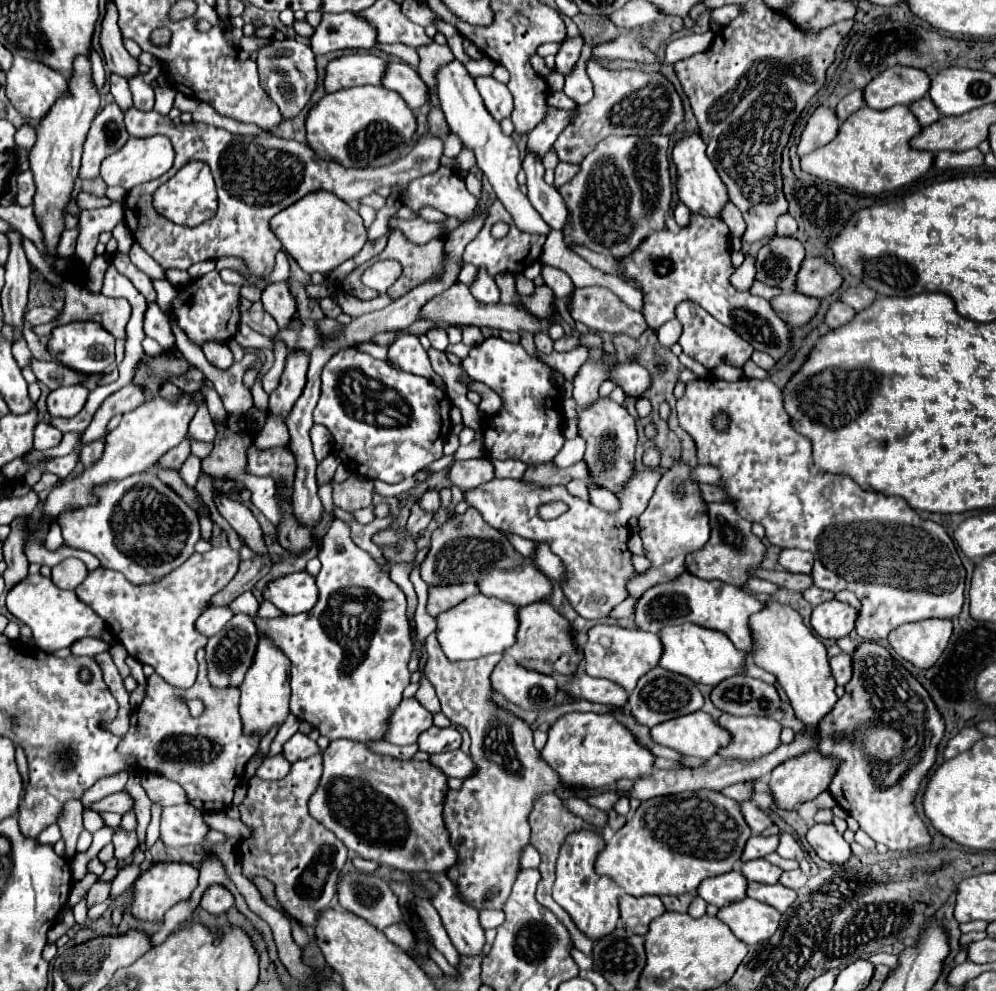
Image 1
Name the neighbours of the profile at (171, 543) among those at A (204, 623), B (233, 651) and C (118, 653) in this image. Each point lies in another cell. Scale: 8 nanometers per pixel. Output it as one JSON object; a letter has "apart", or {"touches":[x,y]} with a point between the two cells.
{"A":"apart","B":"apart","C":"apart"}

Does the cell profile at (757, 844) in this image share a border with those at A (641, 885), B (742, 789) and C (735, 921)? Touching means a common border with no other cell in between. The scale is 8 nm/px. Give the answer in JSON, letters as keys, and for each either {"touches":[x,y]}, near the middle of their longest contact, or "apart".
{"A":{"touches":[744,848]},"B":"apart","C":"apart"}

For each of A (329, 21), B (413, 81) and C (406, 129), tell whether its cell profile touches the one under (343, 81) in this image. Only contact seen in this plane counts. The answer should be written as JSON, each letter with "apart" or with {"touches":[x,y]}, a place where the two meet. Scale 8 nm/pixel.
{"A":{"touches":[362,49]},"B":{"touches":[384,72]},"C":{"touches":[354,86]}}

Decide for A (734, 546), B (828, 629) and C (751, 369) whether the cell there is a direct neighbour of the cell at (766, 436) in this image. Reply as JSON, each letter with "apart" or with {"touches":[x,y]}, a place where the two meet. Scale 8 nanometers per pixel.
{"A":{"touches":[740,515]},"B":{"touches":[855,620]},"C":{"touches":[755,379]}}

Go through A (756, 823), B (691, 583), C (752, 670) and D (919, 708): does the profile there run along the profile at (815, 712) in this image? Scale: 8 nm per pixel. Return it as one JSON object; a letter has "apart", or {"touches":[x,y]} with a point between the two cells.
{"A":"apart","B":{"touches":[751,629]},"C":{"touches":[764,669]},"D":{"touches":[827,713]}}

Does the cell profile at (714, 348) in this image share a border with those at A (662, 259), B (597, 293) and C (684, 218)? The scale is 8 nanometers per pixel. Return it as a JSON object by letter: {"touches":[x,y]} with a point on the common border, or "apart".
{"A":{"touches":[716,319]},"B":"apart","C":"apart"}

